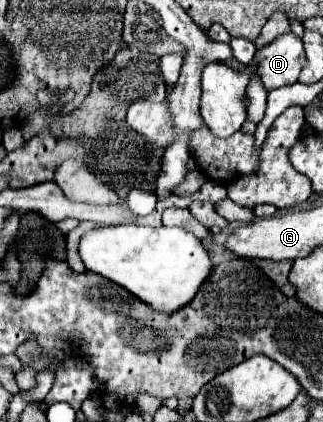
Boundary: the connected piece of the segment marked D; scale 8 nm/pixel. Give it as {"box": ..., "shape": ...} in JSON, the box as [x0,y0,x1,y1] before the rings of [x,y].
{"box":[257,34,305,90],"shape":[[[283,34],[257,52],[257,76],[267,90],[295,84],[305,66],[303,42],[293,34]]]}

